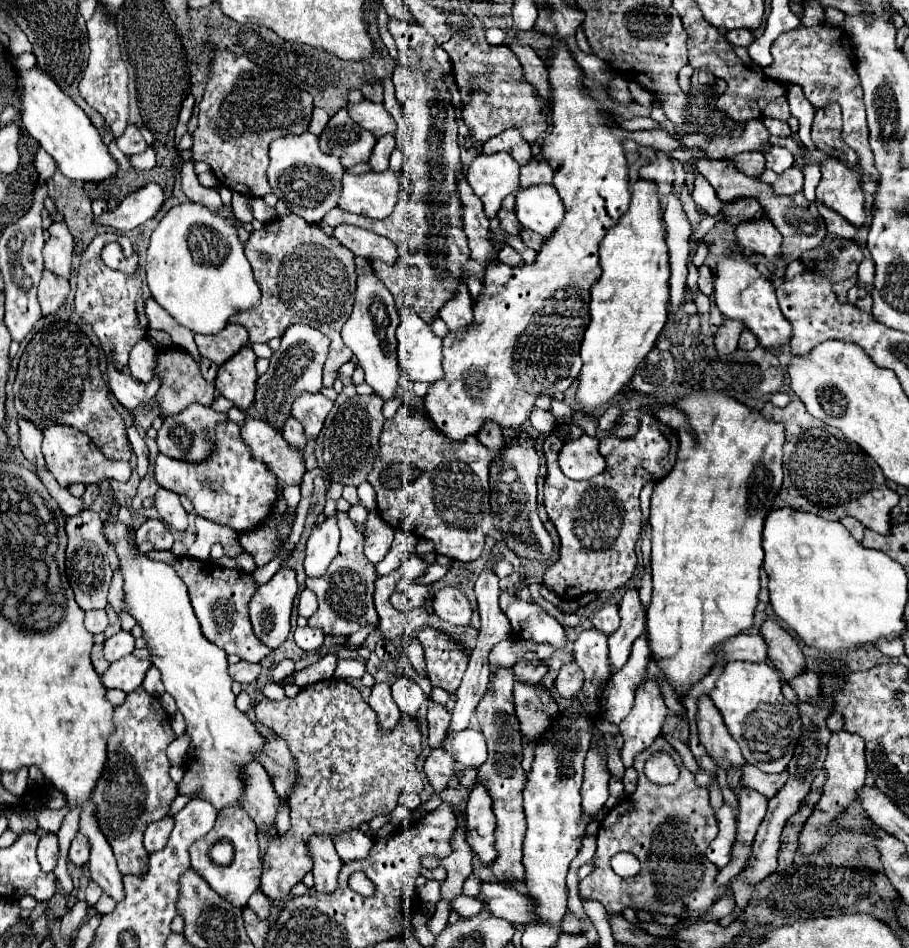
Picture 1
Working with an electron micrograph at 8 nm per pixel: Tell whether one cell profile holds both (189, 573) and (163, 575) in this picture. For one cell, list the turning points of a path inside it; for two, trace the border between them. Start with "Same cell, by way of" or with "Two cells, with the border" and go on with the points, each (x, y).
Two cells, with the border (146, 555), (151, 560), (165, 562), (165, 564), (175, 569), (179, 578), (187, 585), (190, 601), (203, 634), (211, 642), (221, 647)

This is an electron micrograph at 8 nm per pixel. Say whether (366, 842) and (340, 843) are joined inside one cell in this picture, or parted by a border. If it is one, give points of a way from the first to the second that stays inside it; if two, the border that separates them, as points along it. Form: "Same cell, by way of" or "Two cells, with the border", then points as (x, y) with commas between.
Same cell, by way of (358, 849)

